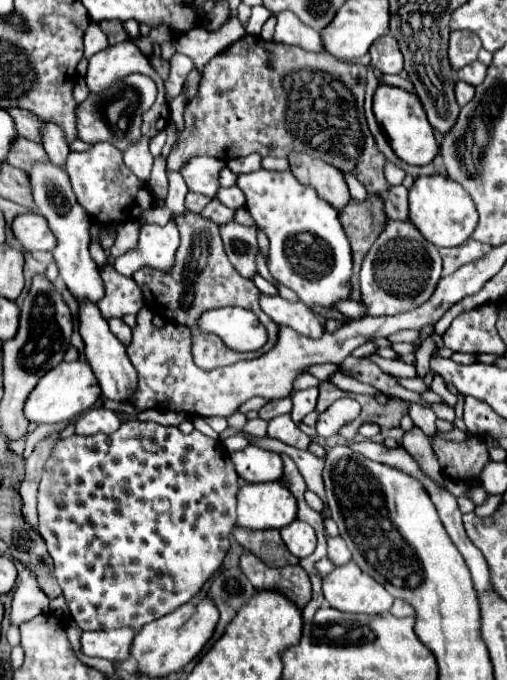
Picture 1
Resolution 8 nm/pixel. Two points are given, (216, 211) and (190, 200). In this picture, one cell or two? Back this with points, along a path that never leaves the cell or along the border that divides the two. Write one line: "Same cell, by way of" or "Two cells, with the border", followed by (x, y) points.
Two cells, with the border (201, 214), (201, 211), (203, 211), (203, 209), (212, 201), (212, 199)

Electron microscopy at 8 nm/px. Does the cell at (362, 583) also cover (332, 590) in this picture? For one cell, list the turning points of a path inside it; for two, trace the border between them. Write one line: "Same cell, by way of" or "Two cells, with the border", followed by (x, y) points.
Same cell, by way of (348, 590)

